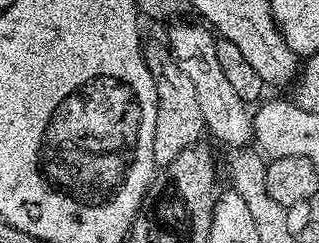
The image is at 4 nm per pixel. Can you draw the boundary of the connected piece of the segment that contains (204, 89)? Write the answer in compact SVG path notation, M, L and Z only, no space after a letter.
M201 22L177 23L173 24L175 27L170 31L168 46L176 65L180 65L180 69L184 69L184 74L192 80L200 113L204 113L206 131L214 134L229 149L245 148L254 138L254 121L248 104L240 101L240 96L232 90L232 85L224 77L216 57L215 32Z

